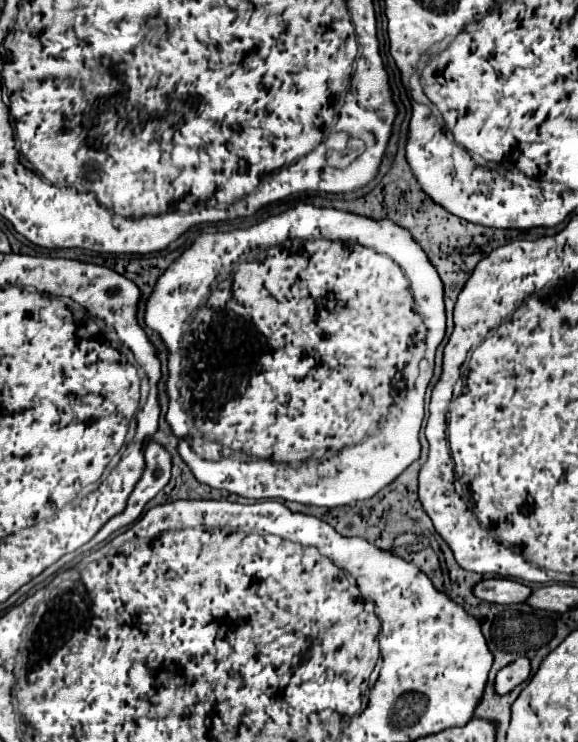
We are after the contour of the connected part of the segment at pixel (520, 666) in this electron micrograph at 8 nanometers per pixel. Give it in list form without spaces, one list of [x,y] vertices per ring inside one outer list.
[[[519,657],[511,665],[503,667],[495,677],[495,693],[505,695],[513,691],[517,685],[521,685],[529,677],[529,659]]]

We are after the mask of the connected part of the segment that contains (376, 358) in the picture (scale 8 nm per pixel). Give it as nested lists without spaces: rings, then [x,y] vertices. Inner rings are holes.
[[[297,200],[292,206],[279,214],[269,215],[261,222],[249,227],[234,228],[227,233],[199,235],[197,241],[159,277],[155,291],[147,301],[145,323],[151,329],[155,329],[167,343],[169,352],[169,378],[165,381],[166,394],[169,398],[167,421],[173,433],[179,437],[181,457],[183,461],[187,461],[197,481],[207,483],[213,489],[227,489],[247,499],[285,499],[285,501],[297,501],[303,505],[339,507],[339,505],[349,505],[349,503],[373,497],[379,489],[395,481],[421,455],[419,429],[425,415],[423,397],[433,375],[435,349],[445,335],[443,281],[439,279],[437,269],[429,263],[423,249],[415,245],[415,239],[411,237],[411,233],[389,219],[373,221],[369,217],[359,217],[359,215],[351,215],[351,213],[343,213],[335,209],[319,209],[305,200]],[[299,237],[307,237],[307,239],[327,237],[331,241],[327,239],[307,241]],[[423,357],[429,357],[429,371],[419,369],[419,363],[423,361]]]

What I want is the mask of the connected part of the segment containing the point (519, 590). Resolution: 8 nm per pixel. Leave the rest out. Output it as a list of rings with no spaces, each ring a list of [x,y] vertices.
[[[491,577],[491,579],[479,581],[473,587],[473,593],[481,601],[489,601],[489,603],[523,603],[529,597],[531,589],[511,579]]]

